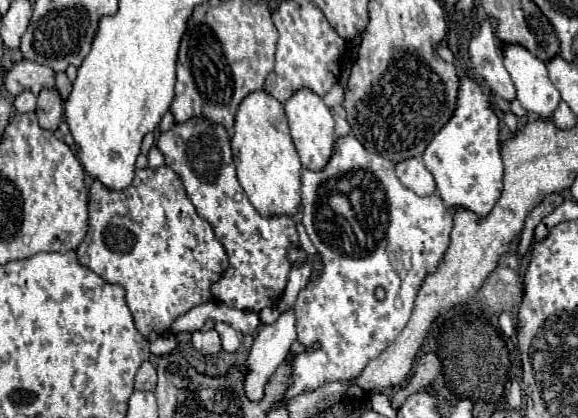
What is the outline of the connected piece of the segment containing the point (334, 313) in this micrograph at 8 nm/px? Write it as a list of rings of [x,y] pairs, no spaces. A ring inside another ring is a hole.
[[[348,133],[336,139],[334,153],[324,169],[302,171],[302,225],[318,249],[324,269],[312,279],[310,287],[300,291],[294,305],[298,341],[306,345],[306,353],[294,359],[294,383],[286,391],[286,397],[316,389],[328,381],[350,381],[358,377],[368,361],[378,357],[396,339],[410,319],[414,299],[424,277],[440,265],[444,251],[448,249],[452,213],[444,207],[444,201],[438,195],[418,197],[410,189],[402,187],[394,173],[394,163],[376,153],[368,153],[360,141]],[[396,247],[414,247],[414,259],[410,251]],[[376,289],[384,289],[384,293],[378,297]],[[314,343],[318,343],[320,349],[314,349]]]

